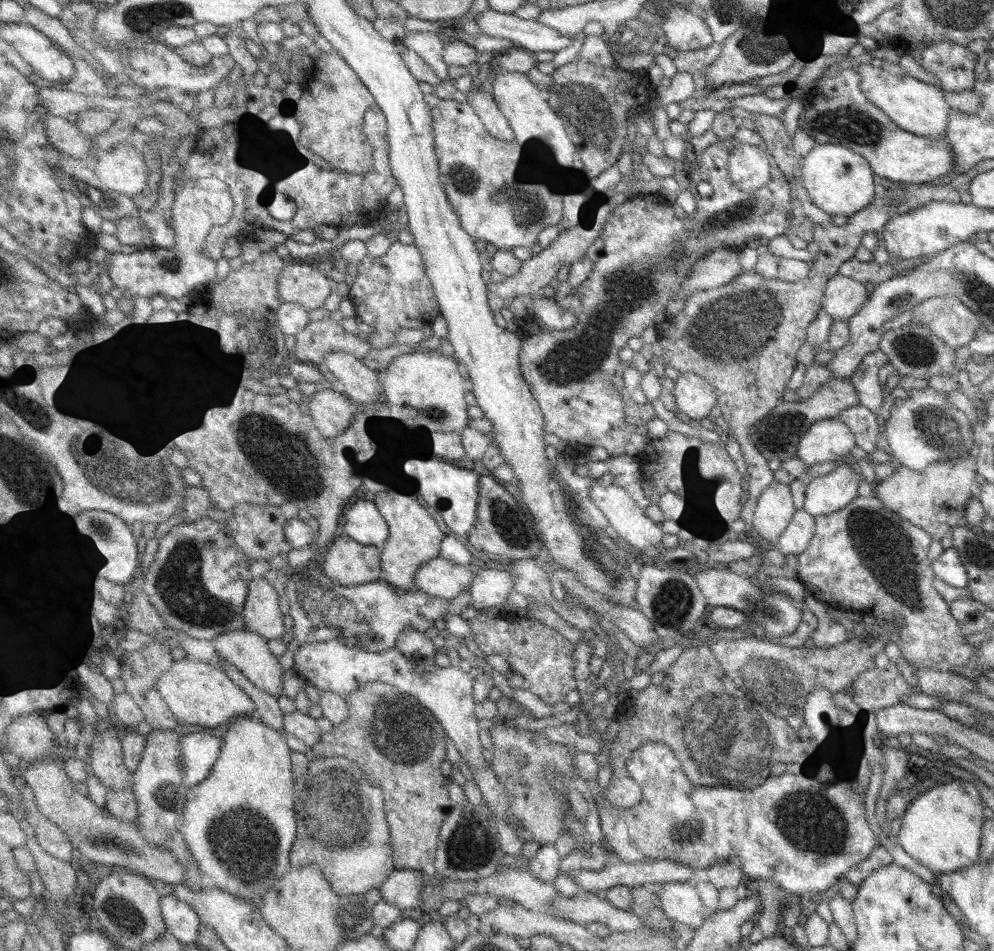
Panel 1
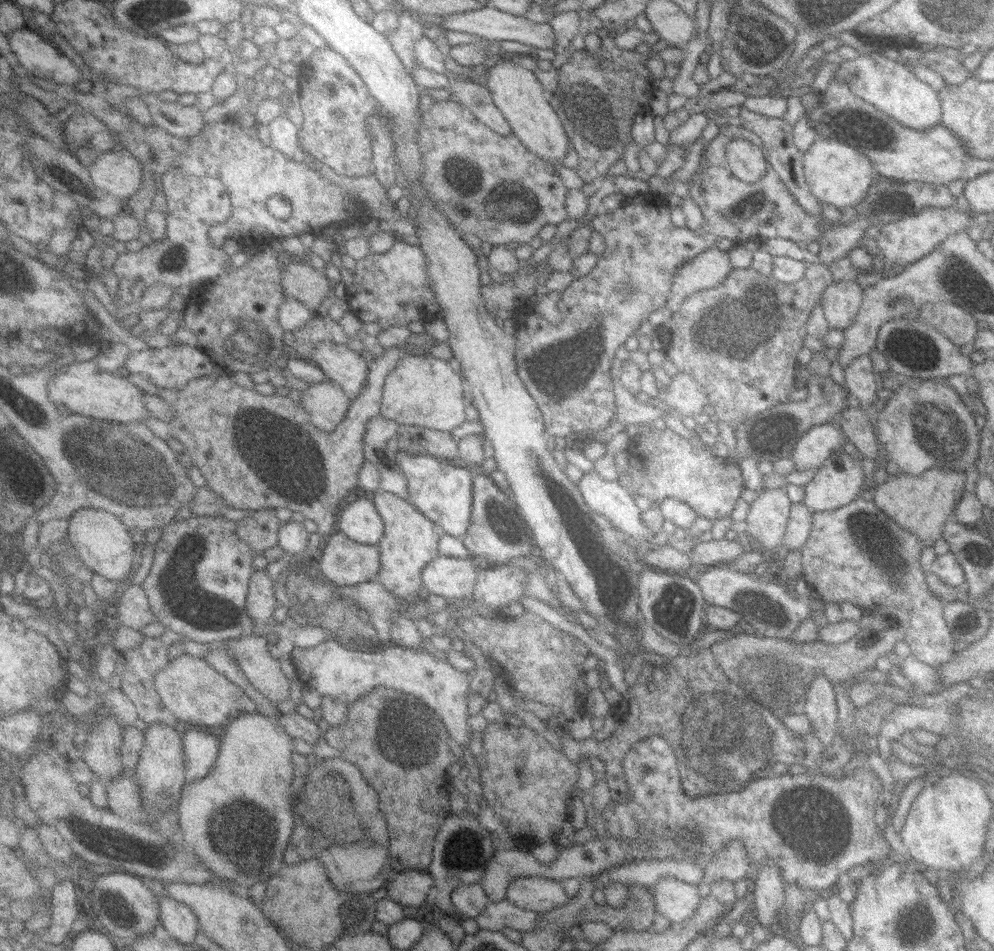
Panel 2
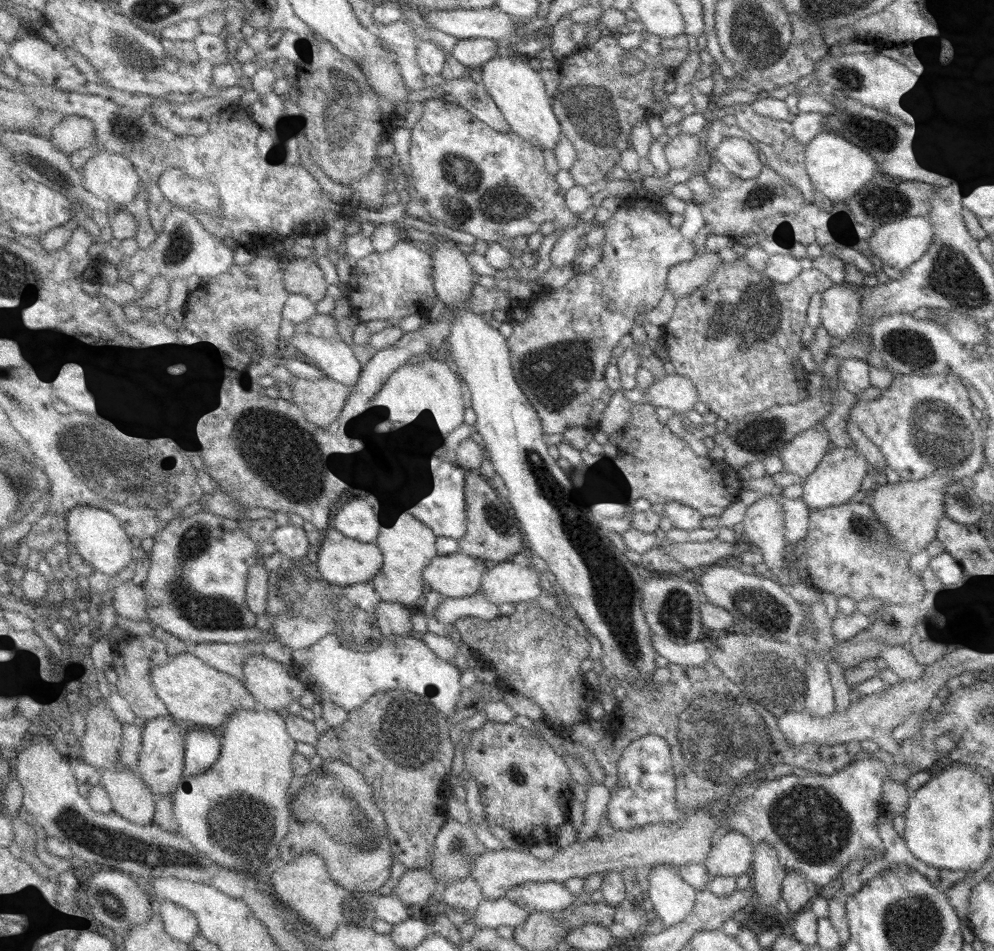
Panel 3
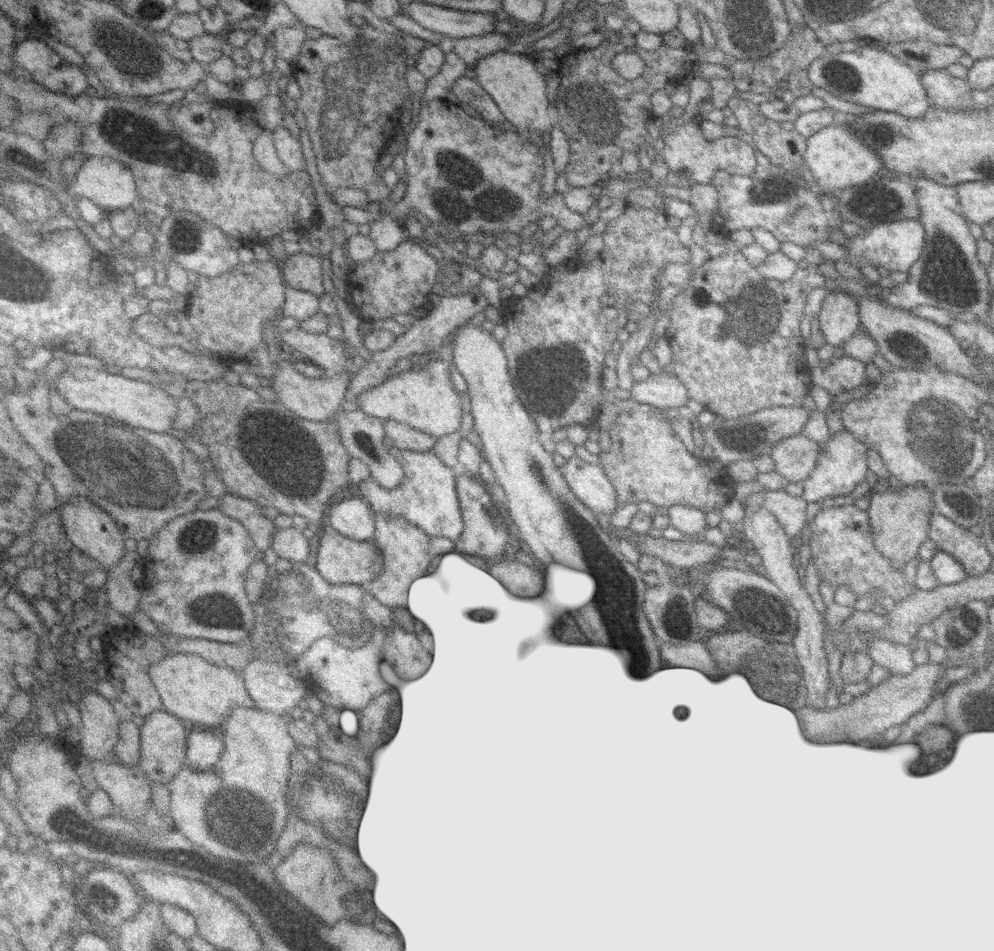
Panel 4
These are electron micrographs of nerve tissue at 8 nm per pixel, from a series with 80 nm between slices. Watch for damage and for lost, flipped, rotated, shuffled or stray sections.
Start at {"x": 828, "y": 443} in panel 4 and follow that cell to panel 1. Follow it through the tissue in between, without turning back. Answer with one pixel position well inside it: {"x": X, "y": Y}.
{"x": 824, "y": 495}

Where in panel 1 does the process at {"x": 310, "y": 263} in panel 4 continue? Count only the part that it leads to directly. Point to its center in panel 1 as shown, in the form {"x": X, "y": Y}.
{"x": 303, "y": 284}

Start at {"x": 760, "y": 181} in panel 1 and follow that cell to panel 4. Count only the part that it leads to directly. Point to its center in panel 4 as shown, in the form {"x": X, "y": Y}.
{"x": 688, "y": 153}

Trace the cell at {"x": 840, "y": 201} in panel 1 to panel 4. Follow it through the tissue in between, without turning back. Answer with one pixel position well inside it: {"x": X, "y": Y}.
{"x": 837, "y": 161}

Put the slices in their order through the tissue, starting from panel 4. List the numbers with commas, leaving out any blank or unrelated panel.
4, 3, 2, 1

